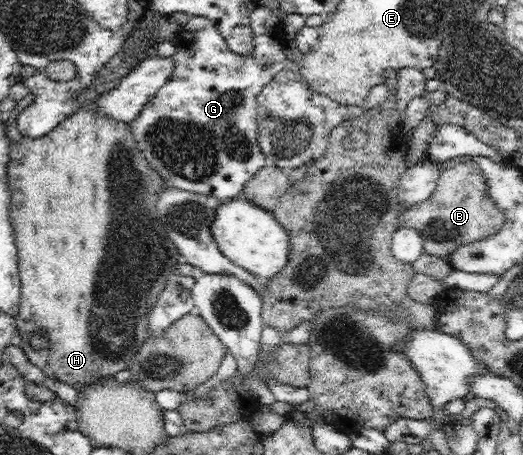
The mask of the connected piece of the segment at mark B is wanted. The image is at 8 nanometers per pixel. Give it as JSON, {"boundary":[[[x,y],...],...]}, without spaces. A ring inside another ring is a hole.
{"boundary":[[[473,158],[458,164],[448,164],[448,168],[441,172],[430,199],[402,211],[401,226],[420,233],[426,254],[448,258],[456,248],[484,240],[498,232],[504,226],[504,215],[490,199],[484,173]]]}

